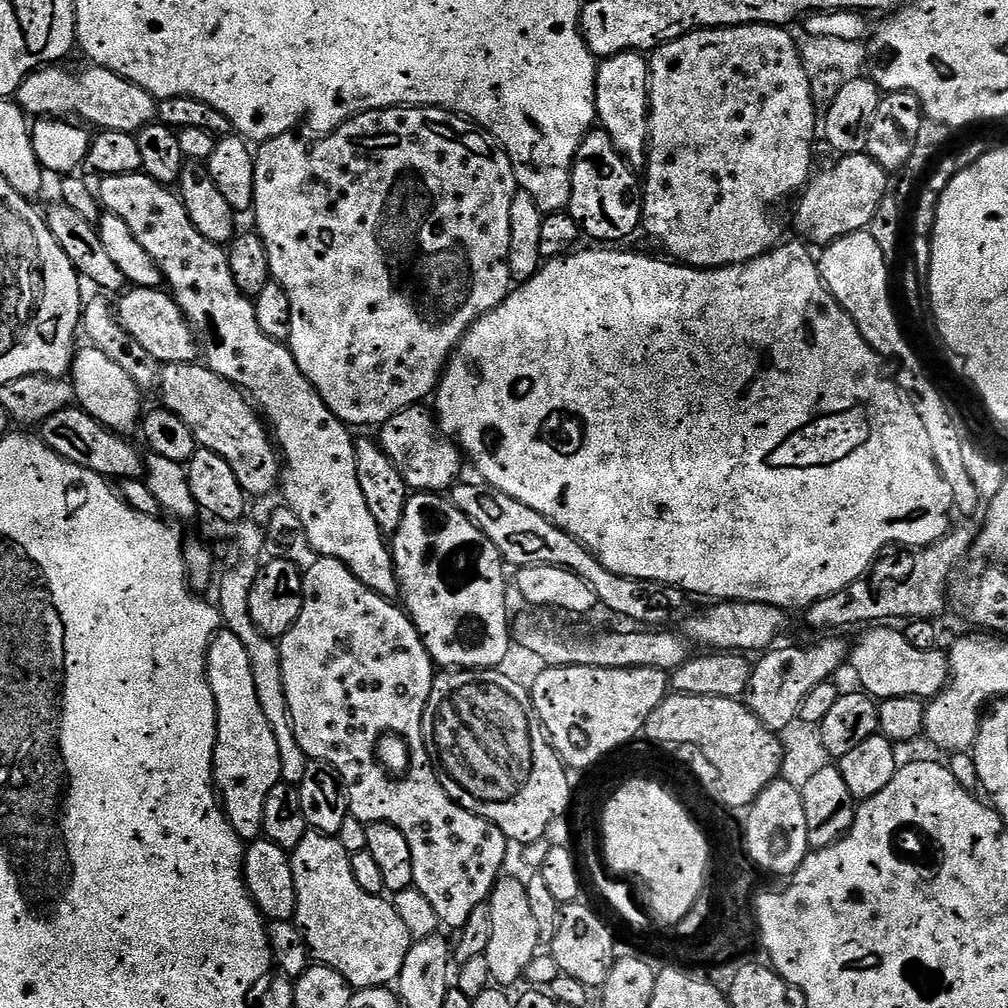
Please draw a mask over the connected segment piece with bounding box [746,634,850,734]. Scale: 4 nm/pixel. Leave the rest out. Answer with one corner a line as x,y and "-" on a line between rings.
836,634
829,636
832,636
829,640
820,640
809,648
773,647
755,661
746,693
746,703
748,709
773,732
780,734
798,717
806,694
810,694
814,686
826,682
834,676
840,666
849,663
849,641
839,640
836,637
839,635

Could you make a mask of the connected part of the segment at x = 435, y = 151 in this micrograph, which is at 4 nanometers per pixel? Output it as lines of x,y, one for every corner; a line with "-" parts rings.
397,106
395,108
372,108
368,112
359,112
357,116
340,124
338,127
327,134
316,138
316,141
303,140
297,134
289,134
286,136
272,136
266,141
263,141
255,149
254,155
256,158
256,169
254,170
254,217
256,216
255,231
262,238
262,242
266,246
266,254
268,255
268,271
271,279
282,286
282,290
286,290
286,298
290,298
290,334
286,341
289,348
294,354
294,362
298,362
298,370
302,370
302,374
306,374
306,378
314,386
316,393
322,398
322,402
326,402
326,406
330,406
332,413
339,418
344,424
351,426
353,429
364,428
367,424
379,426
387,422
390,418
394,418
394,414
398,414
402,409
410,407
412,404
418,404
428,399
435,393
436,386
440,382
441,376
444,374
445,367
456,350
456,345
459,344
469,326
489,312
492,308
498,307
509,292
514,287
514,281
510,274
510,266
508,265
508,255
510,254
510,202
514,202
518,191
516,183
516,175
514,174
514,166
510,162
510,158
506,154
506,150
500,144
500,141
485,132
478,124
473,124
471,120
455,113
449,112
447,108
433,108
431,106

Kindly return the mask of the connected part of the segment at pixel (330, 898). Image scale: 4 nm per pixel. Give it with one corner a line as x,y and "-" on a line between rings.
310,830
304,835
302,842
298,842
298,846
291,849
290,859
296,887
294,920
299,924
300,931
304,933
309,953
319,963
329,964
331,968
339,970
353,989
395,985
402,974
406,954
414,943
414,938
406,922
402,922
395,903
384,896
366,894
366,890
358,886
358,881
354,878
351,855
341,846
337,837

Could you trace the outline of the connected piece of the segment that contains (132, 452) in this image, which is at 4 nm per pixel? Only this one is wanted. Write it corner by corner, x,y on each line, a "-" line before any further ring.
71,406
58,410
56,414
51,414
42,423
42,439
54,454
66,458
83,468
94,470
105,478
121,480
138,480
145,475
146,460
134,445
128,441
127,435
113,432
102,422
95,420
92,415
79,406

